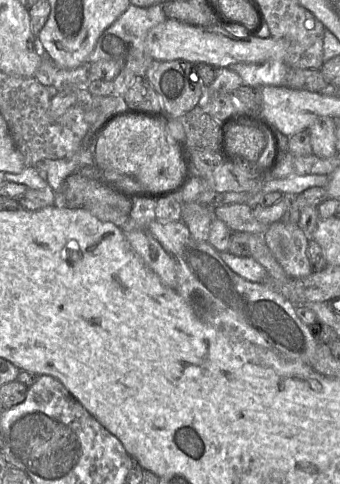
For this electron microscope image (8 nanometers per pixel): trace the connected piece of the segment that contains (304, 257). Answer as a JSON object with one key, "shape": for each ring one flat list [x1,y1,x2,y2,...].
{"shape":[[280,220,269,225,264,233,268,248,288,276,302,279,312,272,308,257,310,239,298,224]]}

